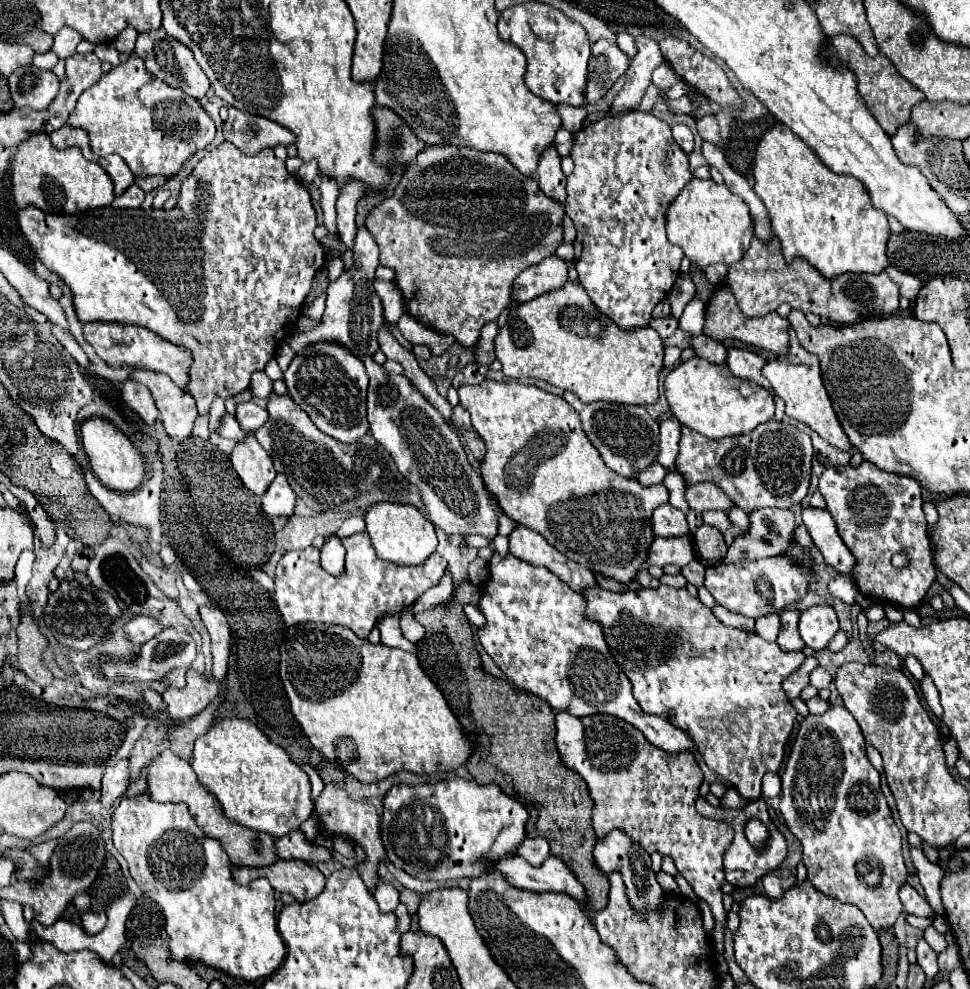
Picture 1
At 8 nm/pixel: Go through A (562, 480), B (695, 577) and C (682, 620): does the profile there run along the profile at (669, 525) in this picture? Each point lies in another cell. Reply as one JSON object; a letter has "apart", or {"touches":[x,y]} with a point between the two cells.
{"A":{"touches":[651,516]},"B":"apart","C":"apart"}

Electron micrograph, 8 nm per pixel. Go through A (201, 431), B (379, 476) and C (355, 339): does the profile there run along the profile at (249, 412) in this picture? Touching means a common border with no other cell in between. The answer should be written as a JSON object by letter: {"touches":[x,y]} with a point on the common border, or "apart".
{"A":"apart","B":{"touches":[265,422]},"C":"apart"}

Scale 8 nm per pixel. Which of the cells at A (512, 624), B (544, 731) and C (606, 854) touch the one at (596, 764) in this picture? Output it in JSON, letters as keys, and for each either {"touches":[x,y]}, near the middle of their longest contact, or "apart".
{"A":{"touches":[627,723]},"B":{"touches":[577,773]},"C":{"touches":[628,838]}}

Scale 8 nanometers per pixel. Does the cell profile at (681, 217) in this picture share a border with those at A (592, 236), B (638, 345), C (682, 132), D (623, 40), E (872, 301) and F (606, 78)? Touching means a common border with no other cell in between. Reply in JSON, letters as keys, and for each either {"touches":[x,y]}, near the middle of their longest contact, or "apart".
{"A":{"touches":[666,221]},"B":"apart","C":"apart","D":"apart","E":{"touches":[743,254]},"F":"apart"}

